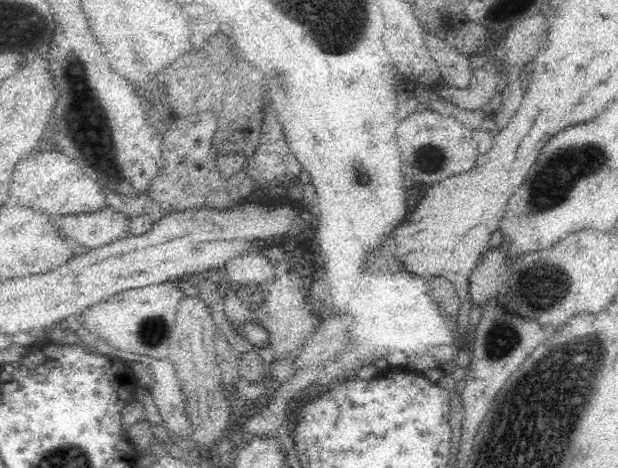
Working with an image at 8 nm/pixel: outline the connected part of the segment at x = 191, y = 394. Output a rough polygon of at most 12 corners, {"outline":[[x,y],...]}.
{"outline":[[183,295],[169,361],[209,450],[229,422],[207,302]]}

